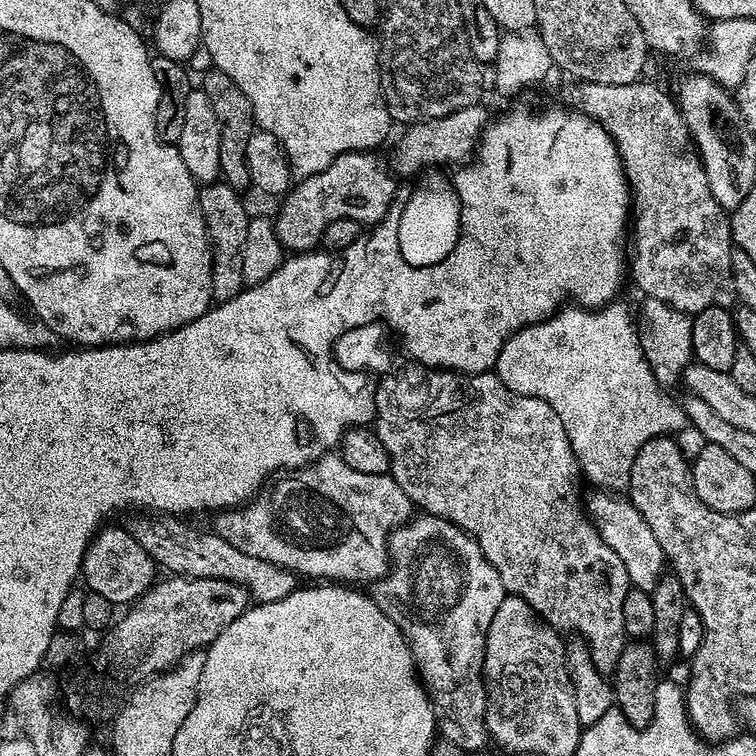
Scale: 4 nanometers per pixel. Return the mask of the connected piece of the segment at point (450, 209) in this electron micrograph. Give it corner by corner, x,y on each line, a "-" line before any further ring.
438,176
428,177
405,199
401,221
398,224
398,246
402,258
415,268
436,265
454,250
461,230
460,200
455,189

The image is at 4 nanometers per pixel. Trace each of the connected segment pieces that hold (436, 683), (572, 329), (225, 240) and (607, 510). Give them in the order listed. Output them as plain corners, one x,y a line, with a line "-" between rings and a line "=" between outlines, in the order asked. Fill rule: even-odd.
429,514
413,515
407,524
400,525
389,534
388,558
390,561
388,575
383,580
375,581
373,588
376,589
371,589
370,592
372,601
379,606
382,614
386,614
386,618
390,618
390,622
394,622
394,626
398,626
398,630
406,638
408,648
412,652
412,659
416,662
416,671
420,673
420,679
428,692
428,697
432,699
439,735
443,739
454,742
454,746
458,746
461,753
476,752
484,743
488,744
490,740
486,724
487,686
484,684
484,651
486,650
486,638
487,631
490,630
490,622
493,621
494,614
497,613
498,606
502,604
506,595
502,580
498,578
498,570
494,570
494,566
490,566
490,562
484,557
478,542
471,534
461,530
457,524
442,519
441,516
=
613,302
599,310
564,306
539,324
524,325
504,343
494,369
494,375
510,390
542,398
559,414
568,437
581,449
588,448
586,476
588,472
592,480
628,481
634,458
638,458
638,450
647,440
677,434
689,427
683,403
671,400
655,380
642,347
641,333
632,325
627,306
620,303
=
205,184
199,193
202,222
208,227
208,242
212,245
212,299
216,302
229,300
246,287
242,278
242,245
246,242
250,211
240,197
243,195
229,184
=
596,492
592,497
587,497
586,512
592,521
592,525
598,530
598,534
622,558
622,566
626,566
628,583
633,588
651,593
656,588
661,576
666,572
666,561
662,546
658,546
658,538
654,538
654,530
646,526
646,518
638,514
627,495
620,497
611,496
608,492

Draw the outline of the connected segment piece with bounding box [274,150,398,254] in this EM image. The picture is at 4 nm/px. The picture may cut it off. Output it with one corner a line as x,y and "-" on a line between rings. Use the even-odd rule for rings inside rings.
349,150
343,152
338,158
334,158
334,162
330,162
330,166
326,166
326,170
303,177
299,181
300,185
297,183
279,201
279,204
281,203
280,213
274,216
276,233
281,246
292,254
311,252
320,244
326,226
330,226
330,222
338,222
338,218
354,218
362,226
379,224
384,219
384,215
387,214
388,208
397,195
396,183
398,183
398,180
390,171
385,157
383,160
382,157
376,155
380,154
372,150

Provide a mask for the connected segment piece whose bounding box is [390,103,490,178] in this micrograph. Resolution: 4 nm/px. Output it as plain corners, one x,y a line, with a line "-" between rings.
483,103
466,106
466,110
458,110
454,114
446,114
442,118
430,118
417,124
409,124
403,129
400,141
390,156
390,168
397,177
412,176
431,164
452,164
460,166
477,151
484,135
484,129
490,123
490,115

